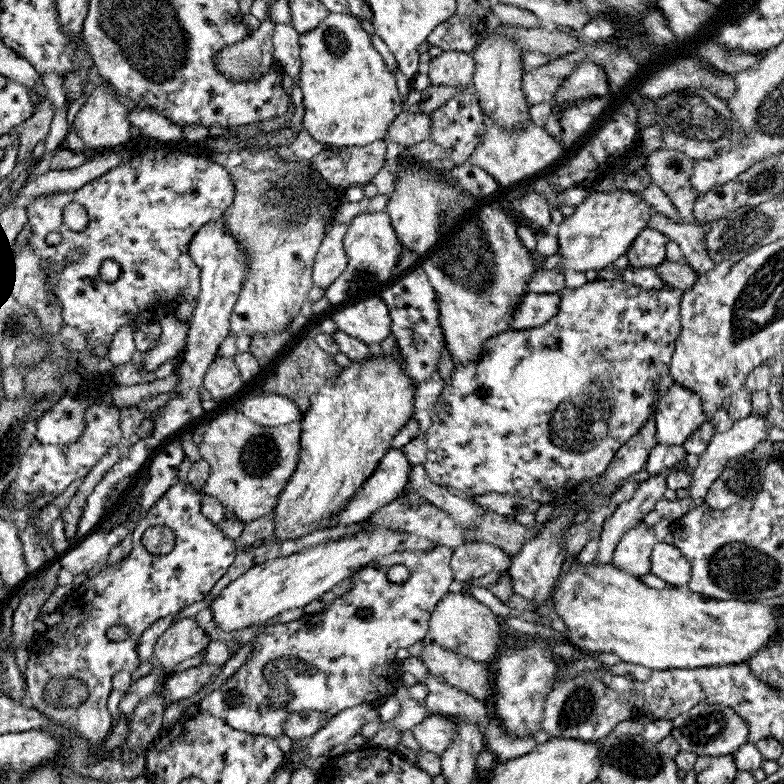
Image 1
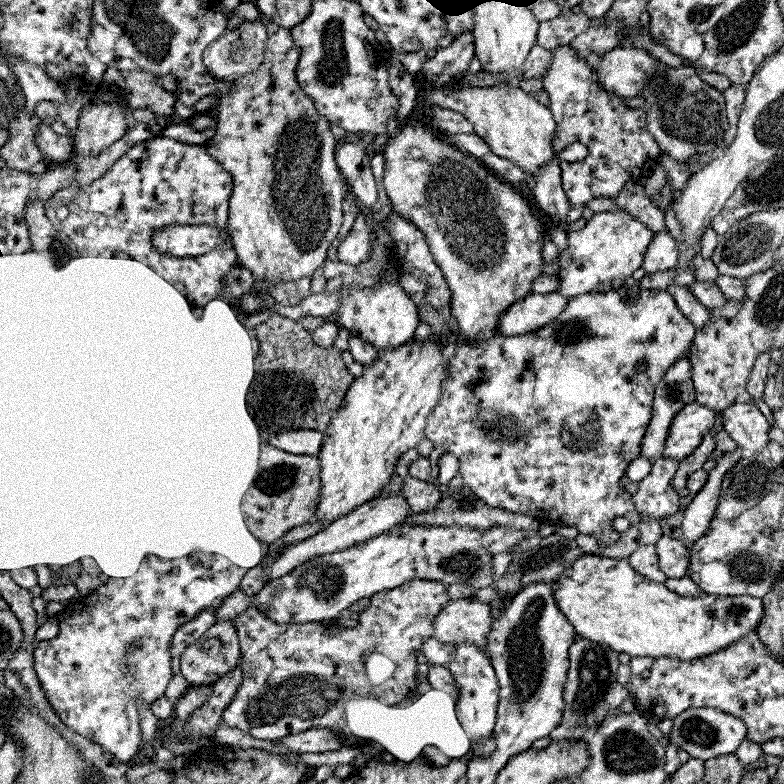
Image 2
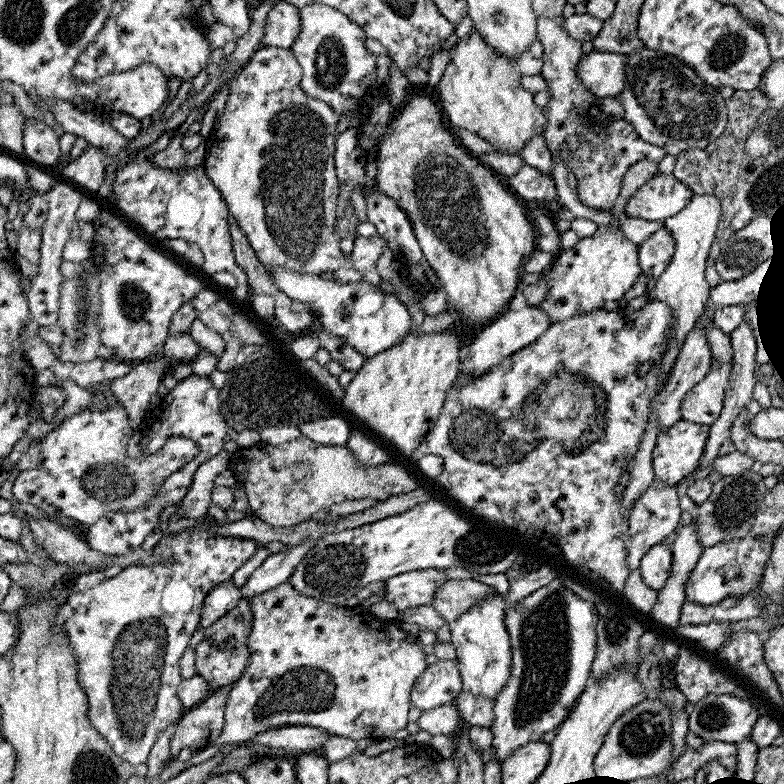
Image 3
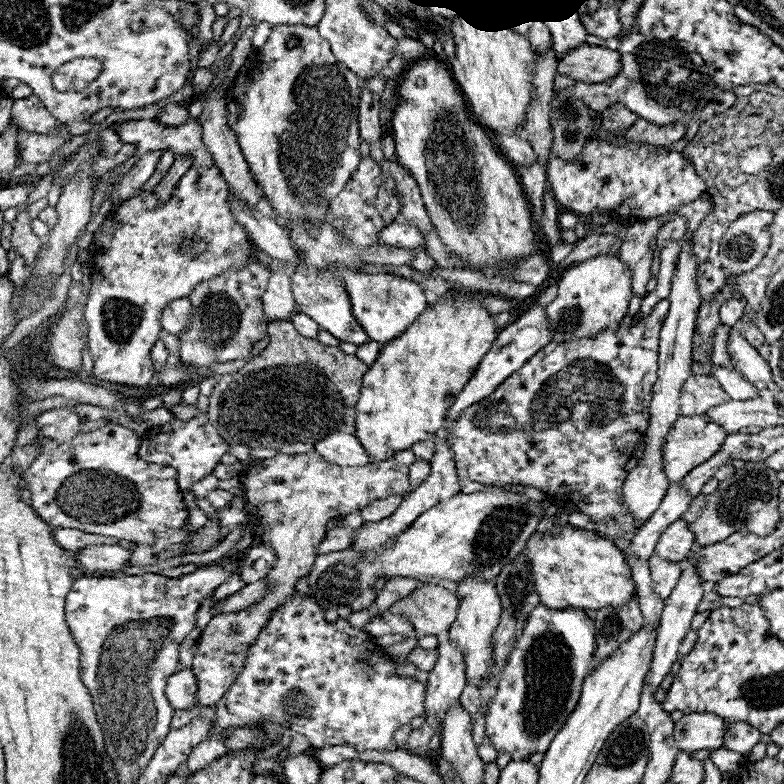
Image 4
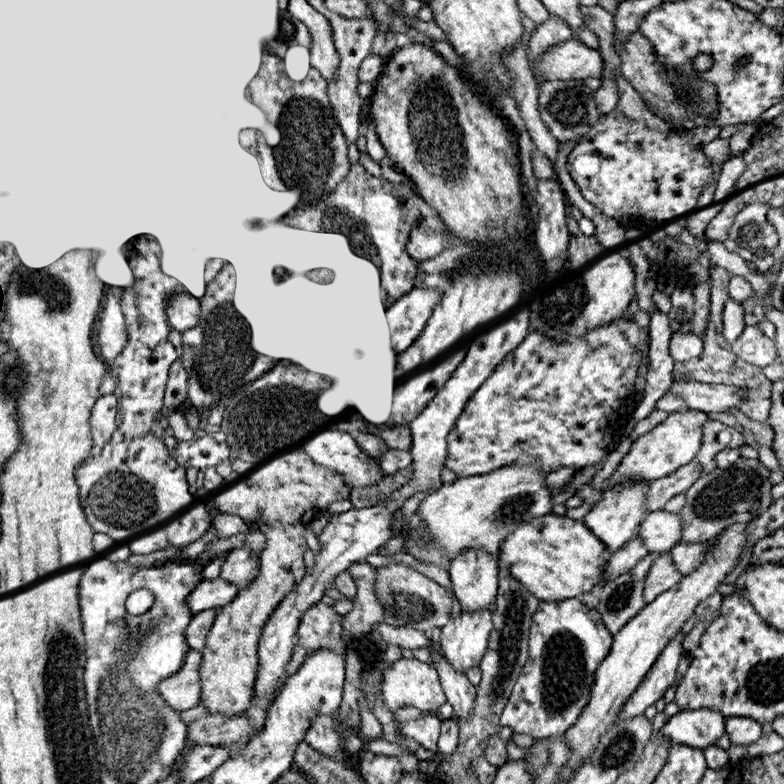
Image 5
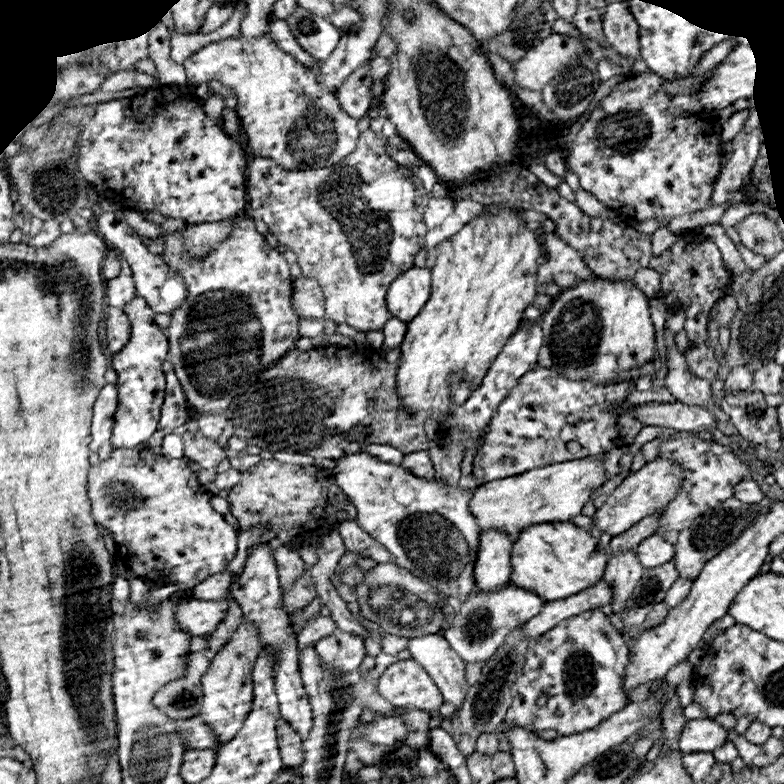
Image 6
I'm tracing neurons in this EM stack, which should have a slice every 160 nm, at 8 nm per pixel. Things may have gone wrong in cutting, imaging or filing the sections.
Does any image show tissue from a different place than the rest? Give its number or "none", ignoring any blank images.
none

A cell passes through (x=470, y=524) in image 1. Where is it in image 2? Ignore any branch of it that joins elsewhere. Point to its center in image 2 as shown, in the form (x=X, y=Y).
(x=422, y=497)

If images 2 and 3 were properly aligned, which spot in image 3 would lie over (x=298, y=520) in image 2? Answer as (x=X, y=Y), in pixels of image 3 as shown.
(x=309, y=506)

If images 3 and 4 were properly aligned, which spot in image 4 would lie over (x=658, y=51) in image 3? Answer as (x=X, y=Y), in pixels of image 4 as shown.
(x=662, y=45)

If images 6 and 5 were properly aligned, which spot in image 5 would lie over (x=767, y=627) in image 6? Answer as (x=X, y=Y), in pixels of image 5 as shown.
(x=764, y=610)

